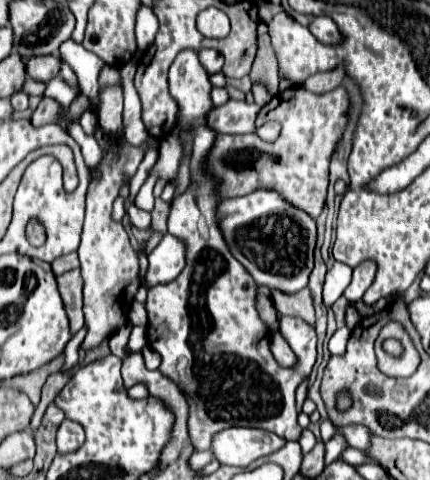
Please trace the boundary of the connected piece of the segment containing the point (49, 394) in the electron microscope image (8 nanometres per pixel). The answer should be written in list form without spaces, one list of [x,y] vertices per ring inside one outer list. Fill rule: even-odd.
[[[53,373],[53,375],[49,375],[49,379],[47,379],[47,383],[43,385],[43,397],[41,397],[41,403],[37,405],[37,409],[35,409],[35,415],[33,415],[33,423],[31,423],[31,431],[35,431],[37,427],[39,427],[39,423],[41,423],[41,415],[45,413],[45,409],[47,409],[47,405],[49,403],[53,403],[53,399],[57,397],[57,393],[61,391],[61,387],[65,387],[65,383],[69,381],[69,373]]]

